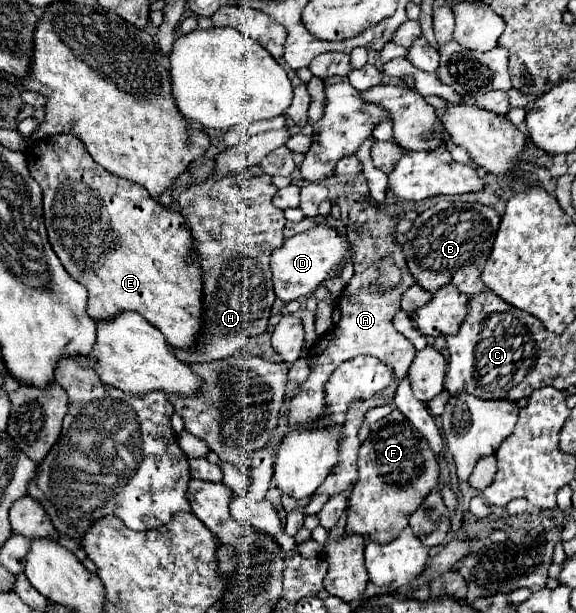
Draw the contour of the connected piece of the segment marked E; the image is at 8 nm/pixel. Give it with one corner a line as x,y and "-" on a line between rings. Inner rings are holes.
52,135
36,141
26,149
32,179
44,193
44,223
50,245
72,279
88,289
88,315
96,321
112,319
120,311
136,311
150,325
158,327
166,341
176,347
192,347
196,331
200,331
202,309
202,271
200,261
192,257
192,235
186,219
162,207
144,187
120,179
100,167
84,143
74,135

